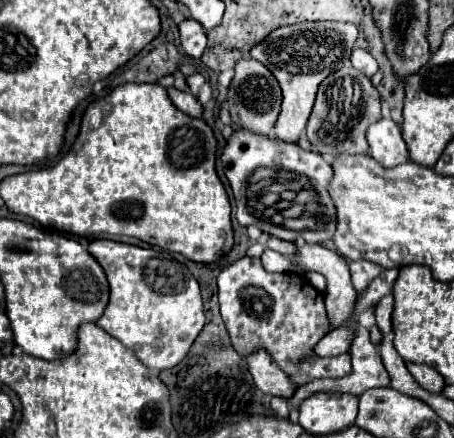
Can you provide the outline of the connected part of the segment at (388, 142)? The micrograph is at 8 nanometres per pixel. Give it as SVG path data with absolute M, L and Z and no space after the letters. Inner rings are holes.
M381 118L367 130L367 142L371 146L371 156L383 168L395 168L409 162L409 150L401 136L401 128L391 118Z

